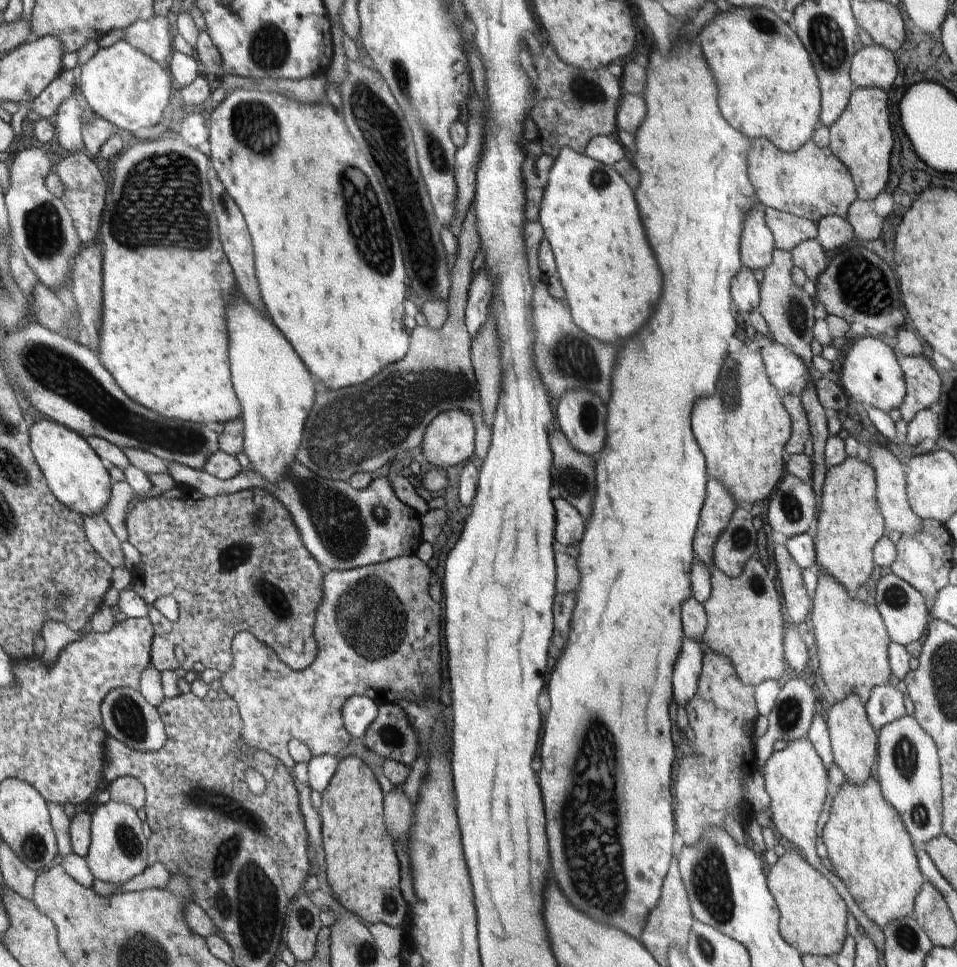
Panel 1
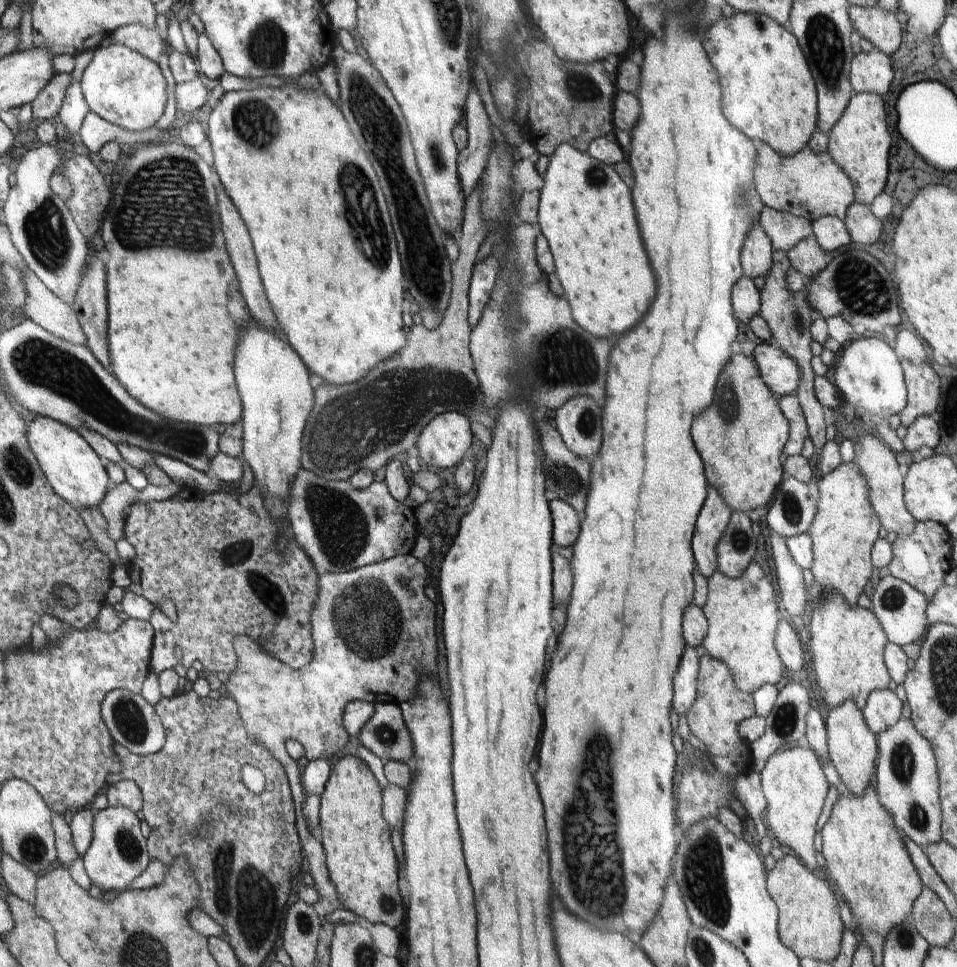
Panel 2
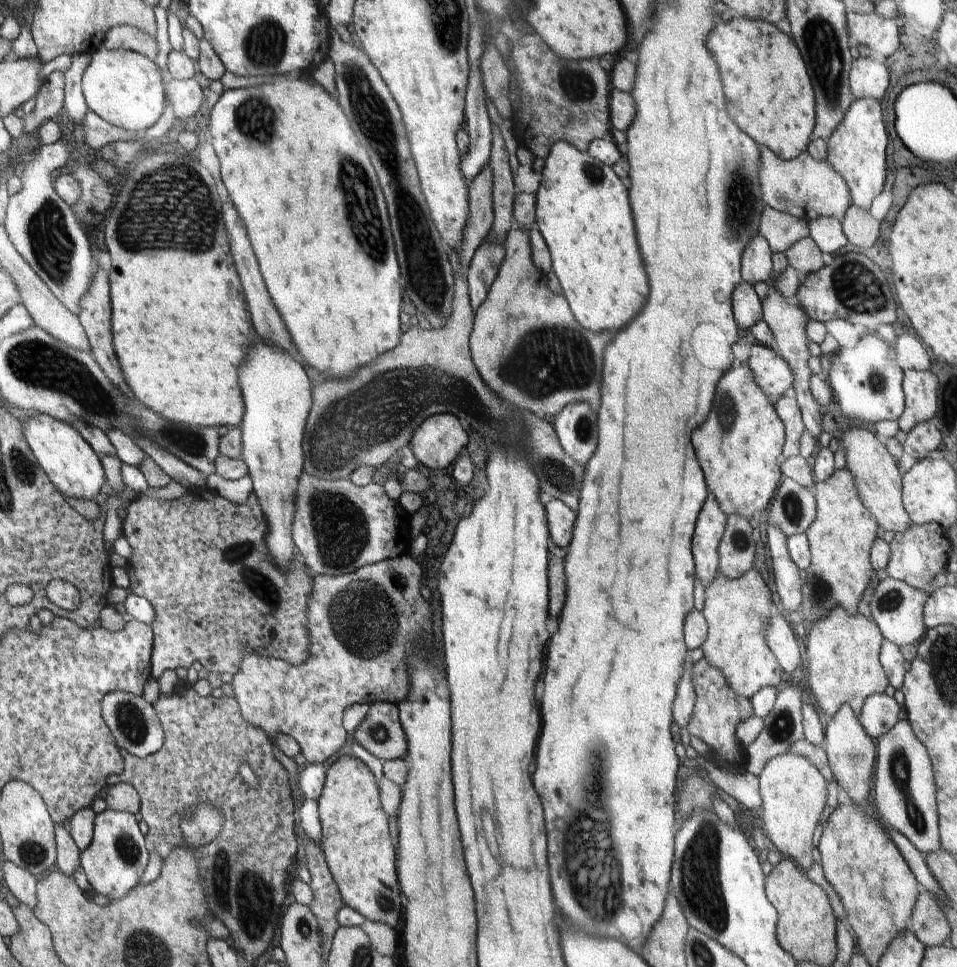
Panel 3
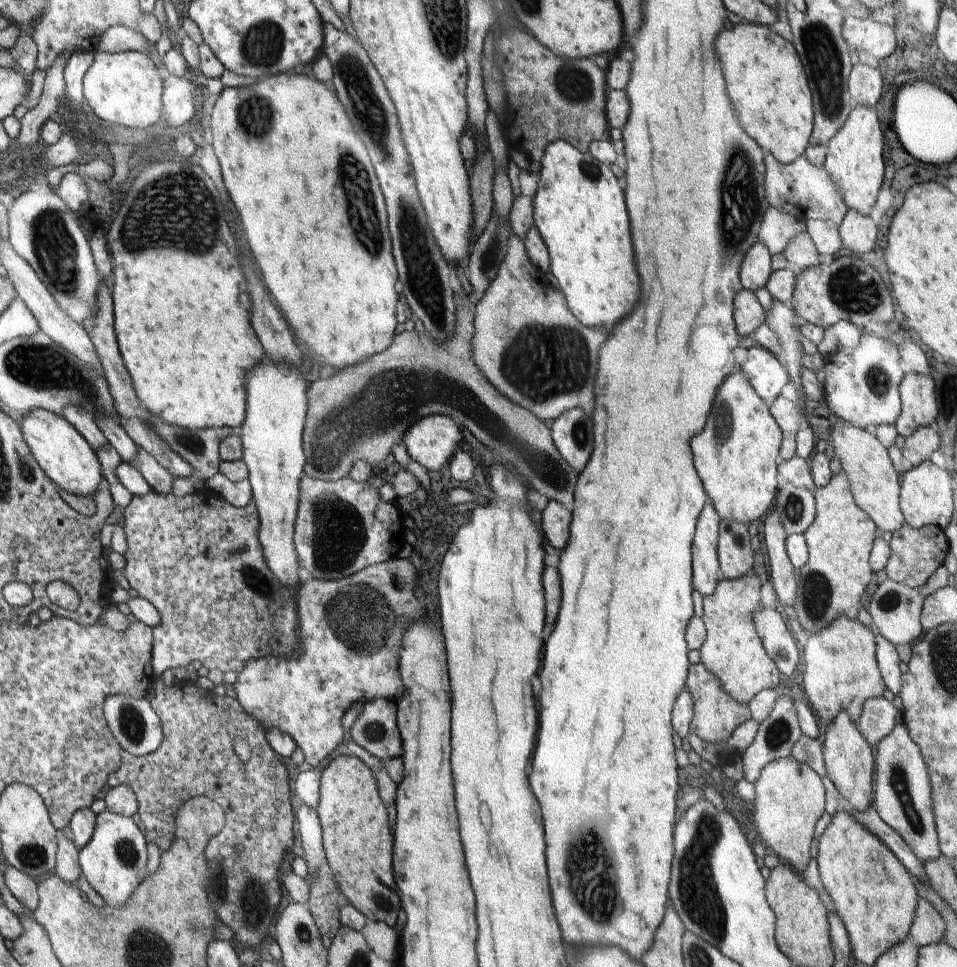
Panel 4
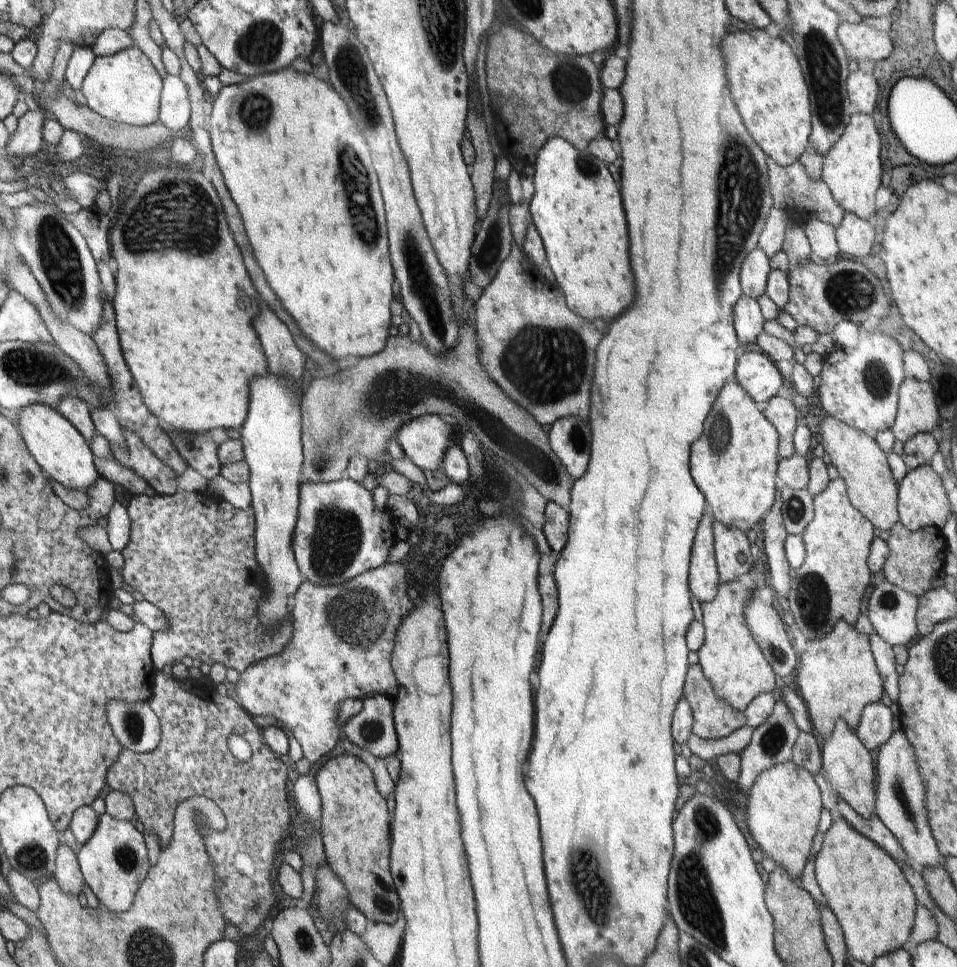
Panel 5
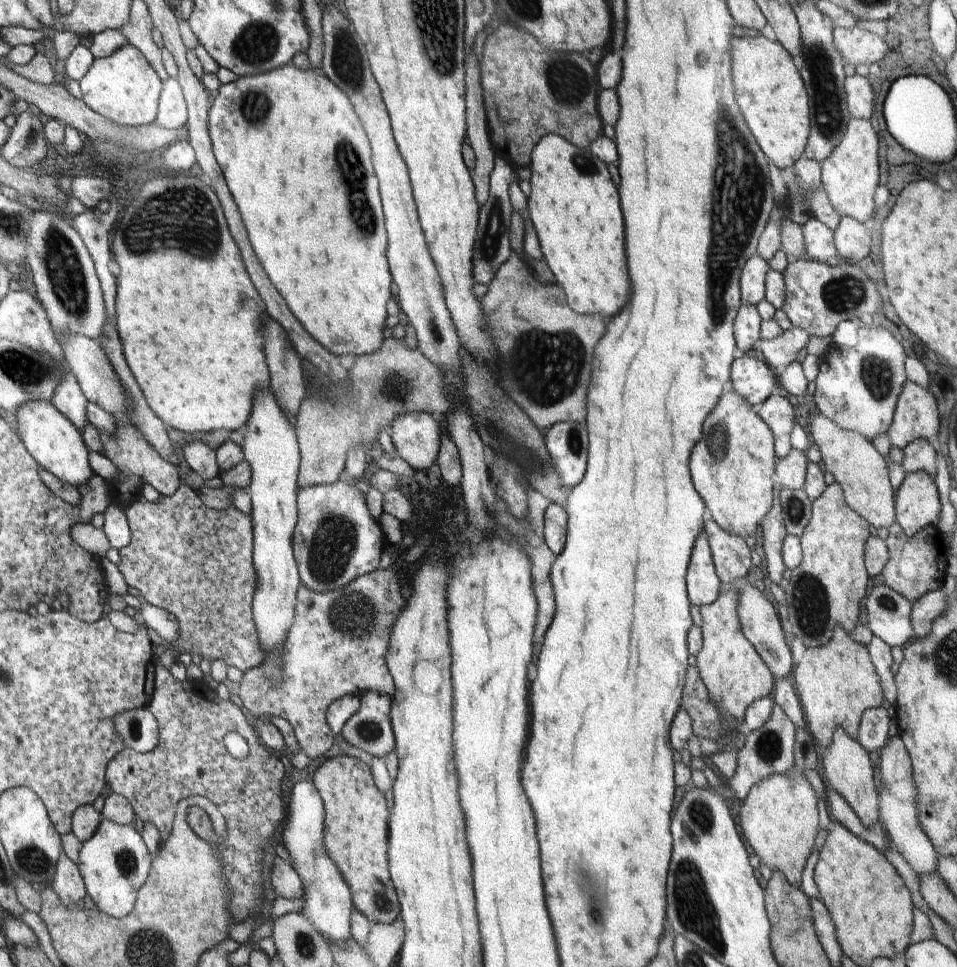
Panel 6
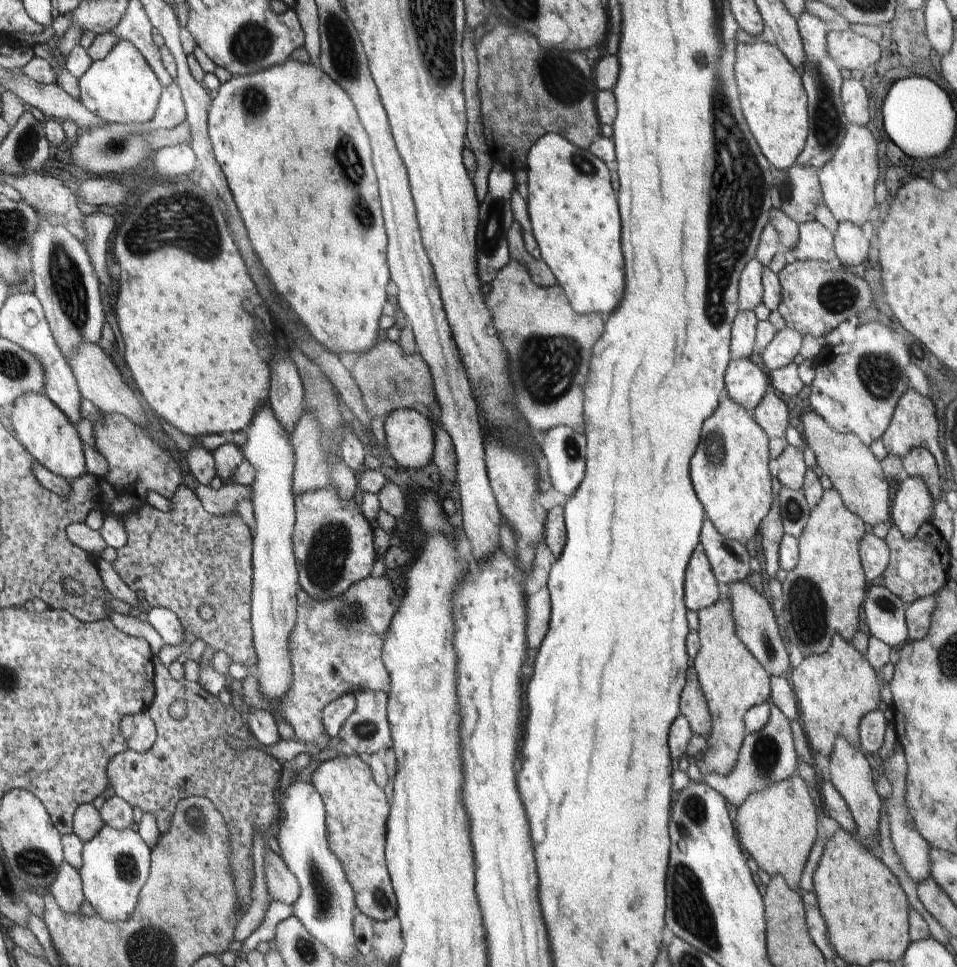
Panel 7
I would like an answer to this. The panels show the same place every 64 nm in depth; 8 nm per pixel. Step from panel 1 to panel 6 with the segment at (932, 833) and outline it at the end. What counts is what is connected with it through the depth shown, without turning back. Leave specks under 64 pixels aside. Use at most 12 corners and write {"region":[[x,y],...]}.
{"region":[[899,736],[881,750],[879,820],[921,878],[937,852],[917,818],[911,758]]}

